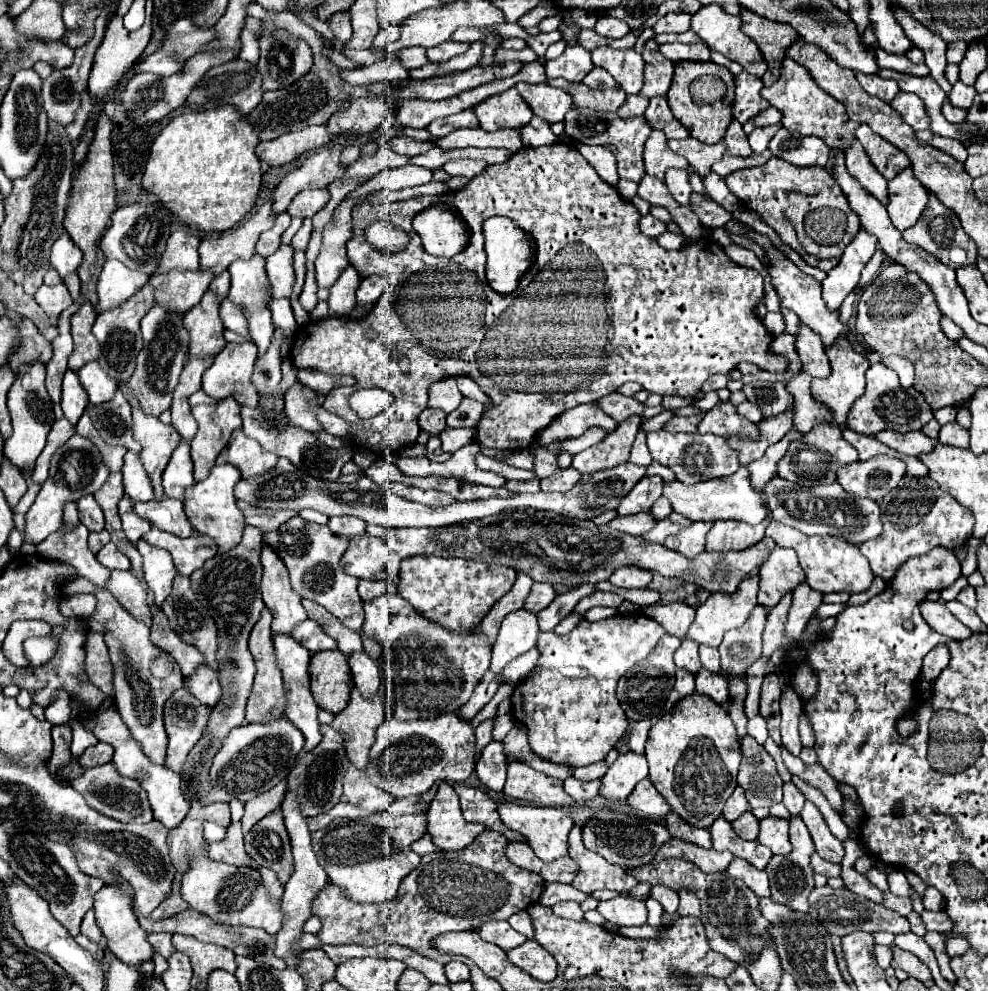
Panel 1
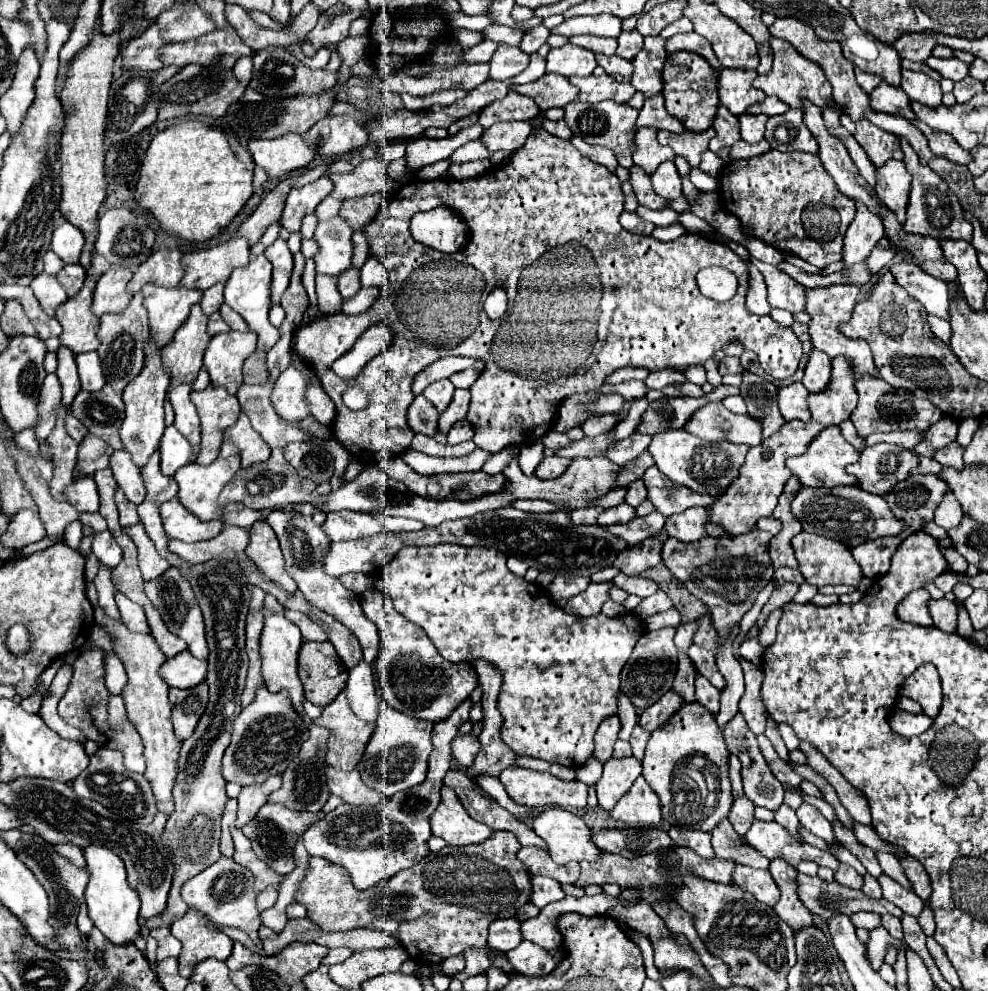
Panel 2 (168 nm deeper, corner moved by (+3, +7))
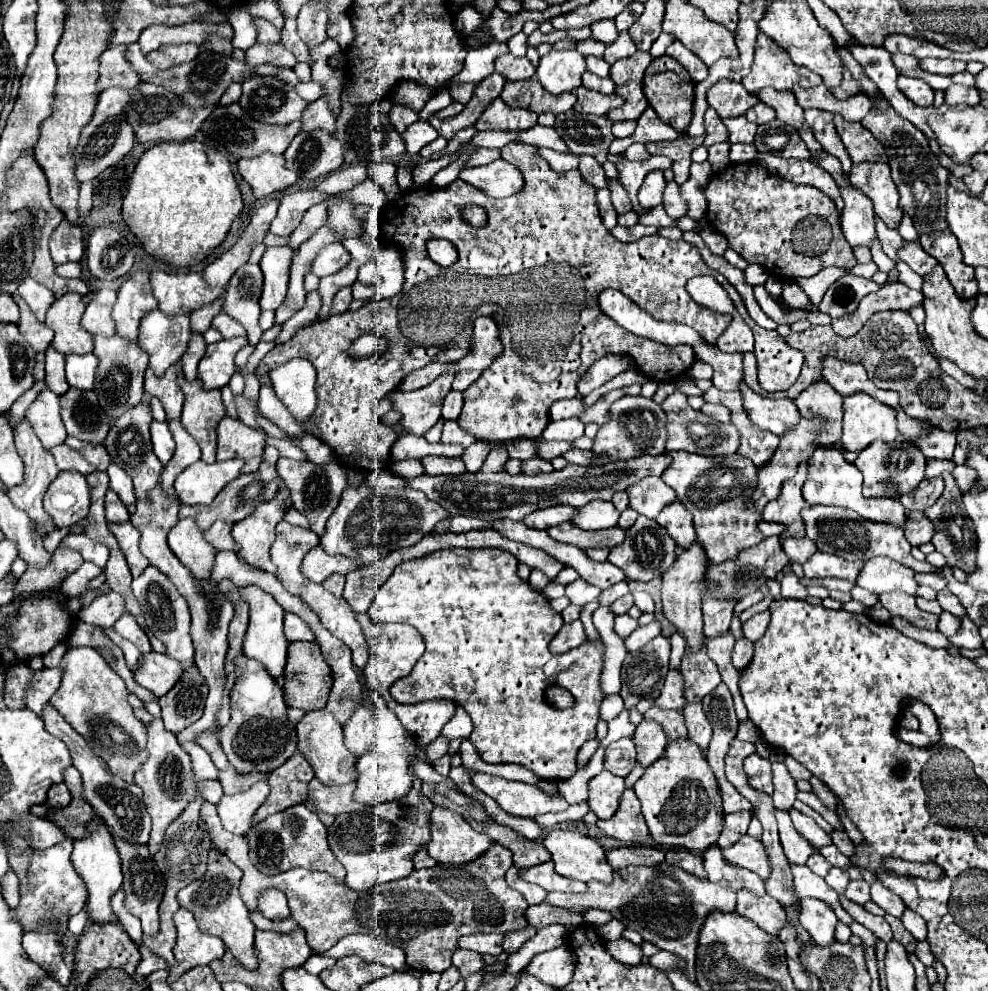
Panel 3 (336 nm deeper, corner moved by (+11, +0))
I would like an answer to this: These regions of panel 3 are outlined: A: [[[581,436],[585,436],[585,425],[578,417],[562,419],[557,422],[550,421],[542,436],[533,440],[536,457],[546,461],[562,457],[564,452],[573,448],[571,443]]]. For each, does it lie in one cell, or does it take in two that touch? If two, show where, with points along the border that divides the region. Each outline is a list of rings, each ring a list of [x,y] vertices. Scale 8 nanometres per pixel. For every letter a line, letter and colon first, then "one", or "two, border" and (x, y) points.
A: two, border (541, 437), (549, 440), (564, 440), (570, 443)

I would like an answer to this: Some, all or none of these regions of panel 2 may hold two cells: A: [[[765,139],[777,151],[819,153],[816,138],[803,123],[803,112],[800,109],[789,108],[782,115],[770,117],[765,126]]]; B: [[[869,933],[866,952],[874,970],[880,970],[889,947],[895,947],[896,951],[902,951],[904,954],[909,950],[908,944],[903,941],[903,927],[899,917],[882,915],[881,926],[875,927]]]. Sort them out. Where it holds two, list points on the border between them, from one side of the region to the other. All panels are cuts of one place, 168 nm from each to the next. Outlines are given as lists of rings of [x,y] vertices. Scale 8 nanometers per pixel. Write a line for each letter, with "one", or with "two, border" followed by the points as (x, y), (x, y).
A: one
B: two, border (880, 926), (883, 926), (894, 937), (902, 939)

